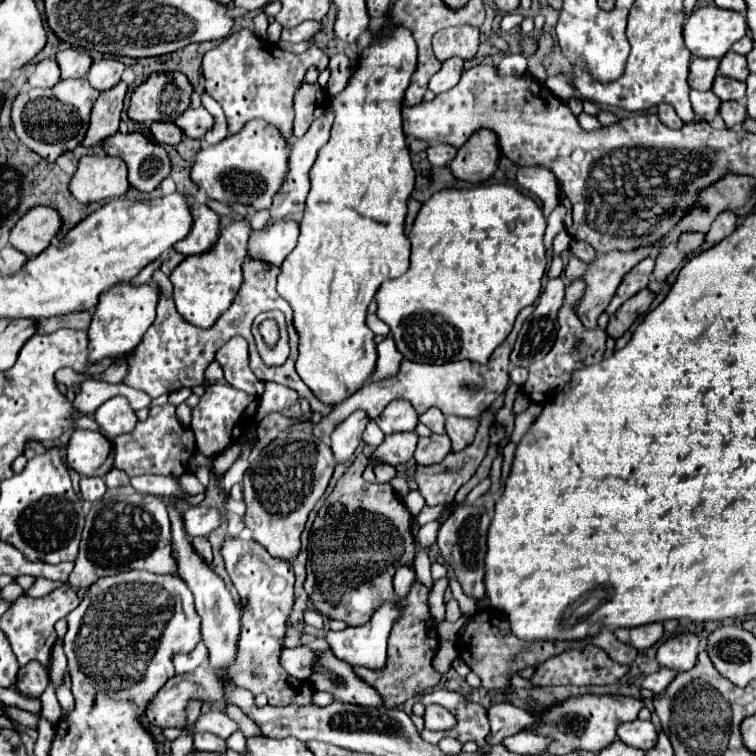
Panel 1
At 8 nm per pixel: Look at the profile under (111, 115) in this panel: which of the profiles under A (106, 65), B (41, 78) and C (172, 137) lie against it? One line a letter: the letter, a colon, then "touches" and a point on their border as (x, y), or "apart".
A: touches (111, 87)
B: apart
C: apart

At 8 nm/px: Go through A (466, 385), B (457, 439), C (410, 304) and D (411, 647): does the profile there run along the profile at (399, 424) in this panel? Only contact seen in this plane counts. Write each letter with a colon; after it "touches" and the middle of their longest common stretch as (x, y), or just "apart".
A: touches (399, 399)
B: apart
C: apart
D: apart

